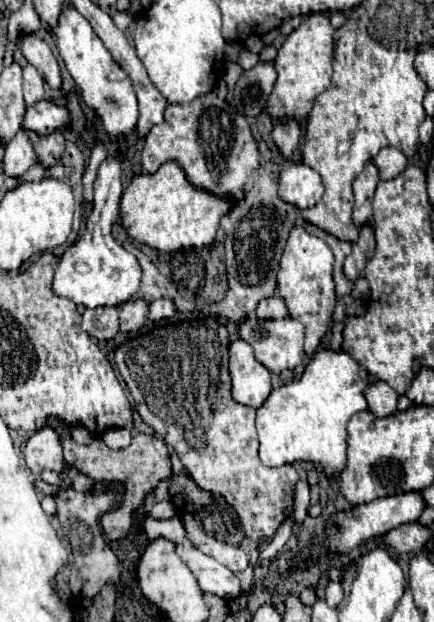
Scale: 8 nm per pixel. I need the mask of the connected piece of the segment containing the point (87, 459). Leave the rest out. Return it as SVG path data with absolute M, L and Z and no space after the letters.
M139 433L133 437L133 443L129 447L119 449L119 451L109 449L101 439L95 439L91 445L79 445L71 437L67 437L67 439L61 439L61 445L63 445L63 457L67 465L75 467L79 473L91 479L121 479L121 483L125 485L123 505L101 517L101 527L103 527L107 541L117 541L117 539L127 537L133 525L133 517L143 507L145 497L159 485L159 481L171 477L169 451L167 451L165 441L157 435Z

